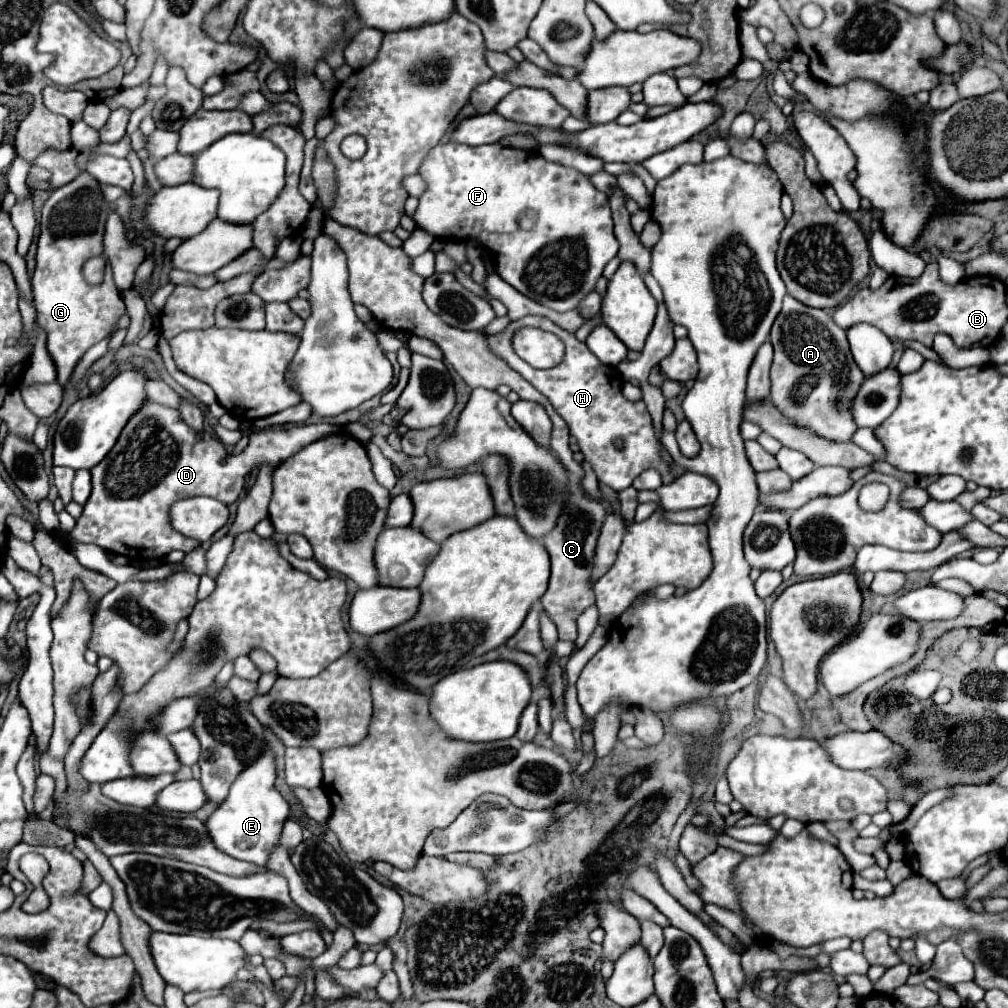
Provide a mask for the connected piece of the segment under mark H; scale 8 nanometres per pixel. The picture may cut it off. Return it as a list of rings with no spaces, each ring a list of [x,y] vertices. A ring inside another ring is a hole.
[[[526,316],[522,320],[512,322],[502,334],[488,336],[488,346],[494,350],[494,354],[504,358],[514,370],[518,370],[536,390],[546,394],[546,398],[552,402],[554,410],[568,422],[570,434],[578,440],[584,458],[592,464],[592,468],[602,484],[620,492],[620,490],[628,488],[632,484],[632,480],[648,468],[660,470],[666,484],[672,482],[672,468],[660,456],[662,446],[656,438],[652,418],[646,410],[646,404],[642,400],[640,402],[626,400],[622,396],[622,376],[620,376],[618,368],[598,362],[598,358],[588,350],[588,346],[584,342],[576,340],[574,334],[562,330],[560,326],[550,322],[548,318]],[[524,326],[534,326],[534,328],[548,330],[548,332],[556,334],[566,344],[564,360],[550,370],[534,370],[532,366],[526,364],[514,352],[514,348],[510,344],[514,332]],[[616,438],[624,440],[622,450],[618,450],[614,446]]]

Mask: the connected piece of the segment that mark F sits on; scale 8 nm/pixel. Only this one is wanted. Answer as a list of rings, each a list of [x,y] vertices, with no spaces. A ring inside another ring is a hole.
[[[448,142],[428,152],[420,172],[428,190],[420,196],[420,204],[414,212],[416,226],[434,238],[480,240],[480,244],[492,252],[496,272],[518,292],[546,308],[556,312],[578,308],[594,290],[604,266],[618,254],[608,196],[596,190],[582,172],[546,162],[540,154],[504,148],[500,144],[466,146]]]

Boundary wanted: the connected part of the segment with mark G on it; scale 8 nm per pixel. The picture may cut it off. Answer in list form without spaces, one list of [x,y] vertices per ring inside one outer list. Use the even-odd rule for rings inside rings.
[[[82,172],[74,182],[68,182],[66,186],[54,190],[42,206],[32,294],[38,314],[38,326],[48,336],[50,358],[56,366],[58,384],[62,388],[68,384],[74,366],[80,362],[84,352],[104,340],[126,312],[120,290],[112,280],[110,266],[106,266],[104,280],[98,286],[88,286],[80,272],[88,258],[102,254],[106,216],[108,204],[104,200],[102,186],[88,172]]]

